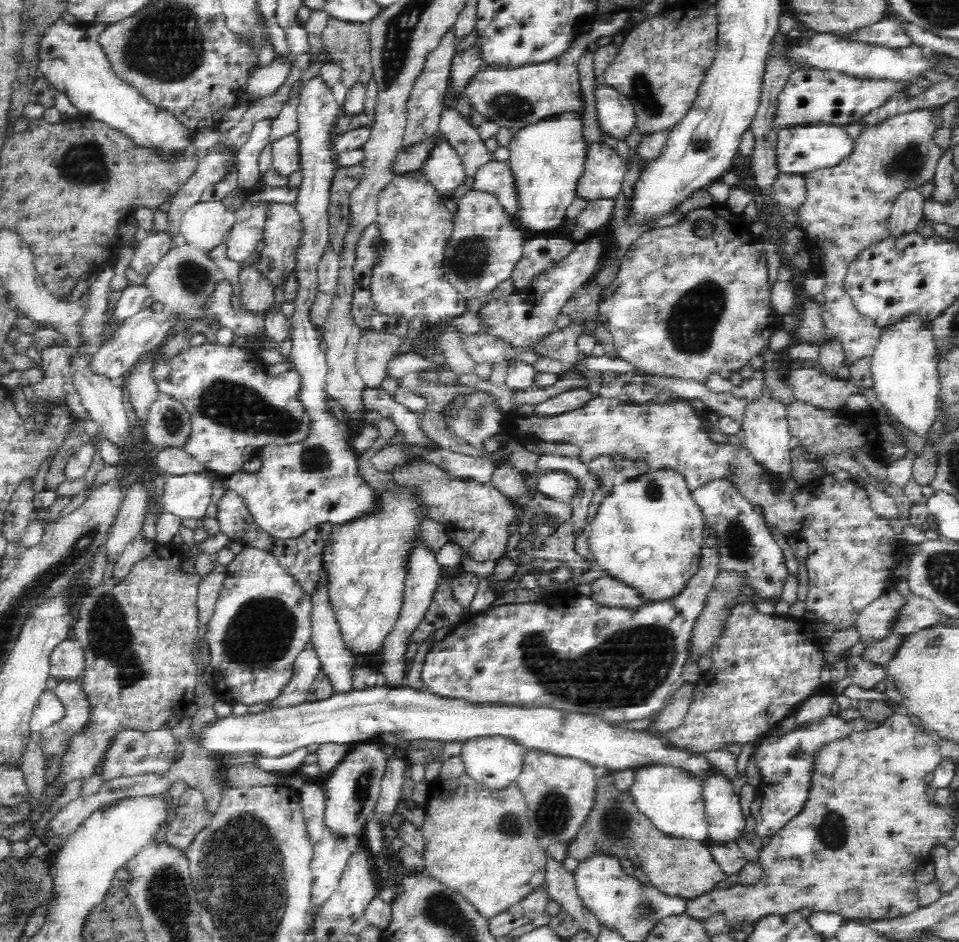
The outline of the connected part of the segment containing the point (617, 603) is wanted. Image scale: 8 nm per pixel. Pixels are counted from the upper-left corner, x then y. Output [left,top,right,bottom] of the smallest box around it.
[591,576,653,608]

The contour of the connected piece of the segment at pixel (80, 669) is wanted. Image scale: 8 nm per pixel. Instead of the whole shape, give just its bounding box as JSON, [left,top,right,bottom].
[49,637,86,682]

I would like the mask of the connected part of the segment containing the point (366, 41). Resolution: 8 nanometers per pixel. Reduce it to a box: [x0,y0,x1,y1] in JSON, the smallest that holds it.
[322,15,373,88]

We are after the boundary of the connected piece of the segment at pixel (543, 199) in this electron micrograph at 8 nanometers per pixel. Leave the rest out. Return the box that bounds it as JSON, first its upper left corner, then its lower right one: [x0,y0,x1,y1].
[507,113,587,237]

